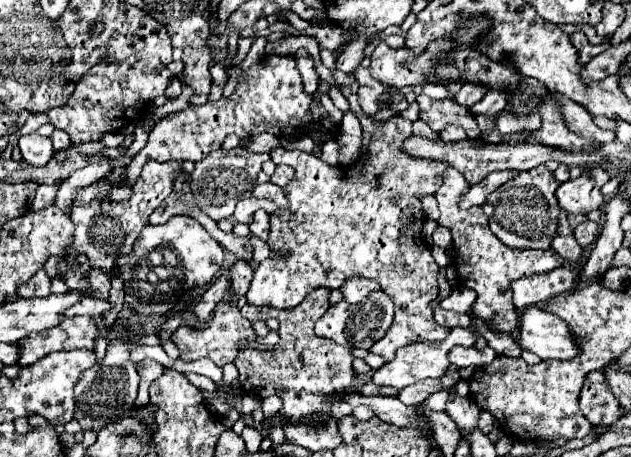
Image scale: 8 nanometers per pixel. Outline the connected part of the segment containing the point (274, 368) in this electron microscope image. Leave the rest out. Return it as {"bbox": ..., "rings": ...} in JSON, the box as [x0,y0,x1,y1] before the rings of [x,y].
{"bbox":[234,287,356,421],"rings":[[[326,287],[312,291],[298,307],[292,307],[292,309],[276,311],[274,307],[248,307],[248,305],[242,307],[244,317],[250,317],[250,319],[270,319],[270,317],[274,317],[280,323],[280,341],[274,345],[274,349],[270,349],[270,351],[244,349],[244,351],[238,353],[234,365],[238,367],[242,389],[244,389],[244,393],[256,395],[260,399],[266,399],[270,395],[278,395],[284,401],[284,407],[280,411],[280,415],[288,421],[304,421],[304,419],[318,421],[322,417],[328,417],[326,415],[328,405],[334,401],[334,397],[338,397],[338,393],[350,389],[350,385],[356,379],[356,373],[352,369],[350,347],[338,345],[330,339],[322,339],[314,333],[314,323],[318,321],[318,317],[322,317],[326,313],[328,307],[330,307],[330,289],[326,289]]]}

